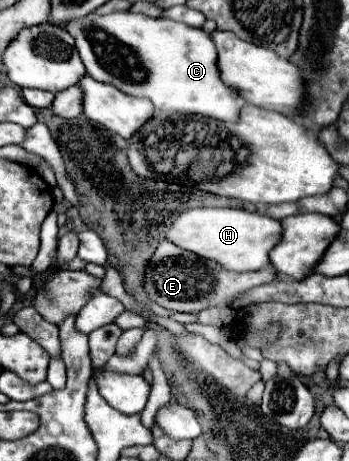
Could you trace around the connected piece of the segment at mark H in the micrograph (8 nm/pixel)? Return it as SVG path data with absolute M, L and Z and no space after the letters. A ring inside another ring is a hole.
M197 207L181 213L171 225L167 239L175 241L181 249L195 255L219 261L231 271L259 271L269 267L269 251L281 241L281 221L267 215L251 213L245 209L221 209L221 207Z

